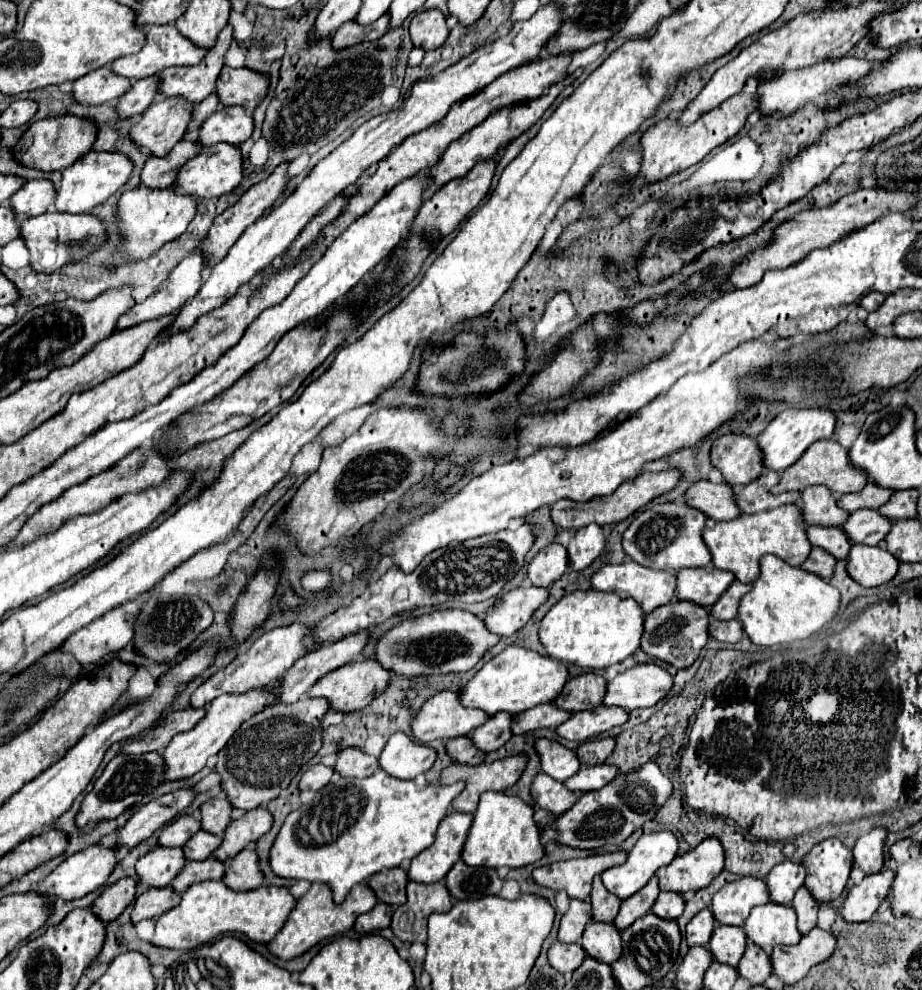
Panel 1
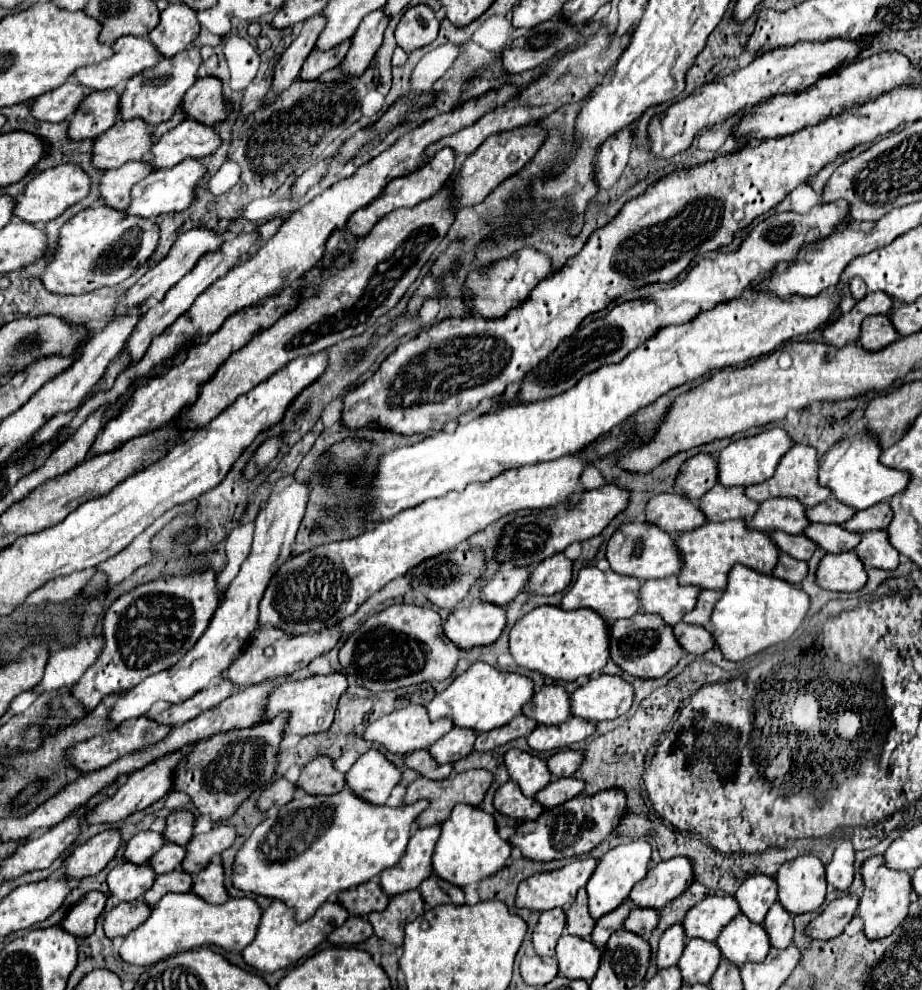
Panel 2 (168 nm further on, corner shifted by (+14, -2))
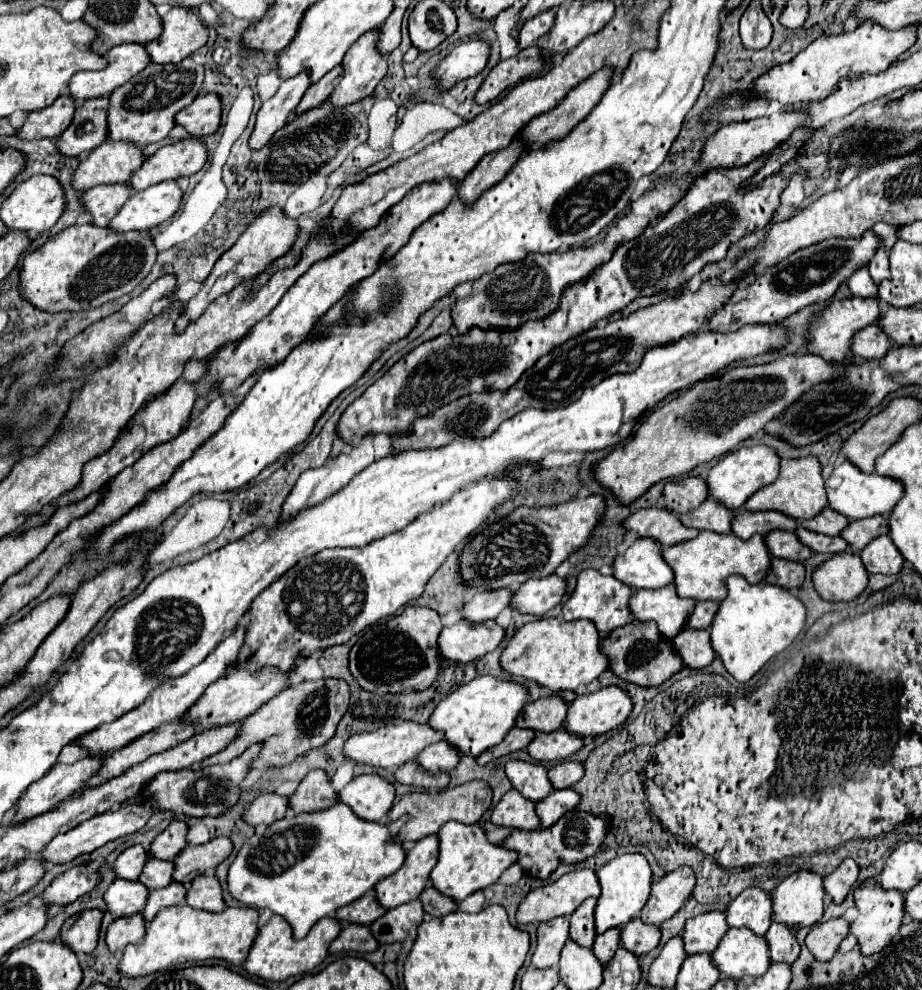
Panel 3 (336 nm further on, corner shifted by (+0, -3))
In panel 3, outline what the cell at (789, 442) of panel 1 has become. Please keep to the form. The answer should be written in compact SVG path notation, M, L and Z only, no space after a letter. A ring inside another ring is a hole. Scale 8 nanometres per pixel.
M754 445L754 447L740 447L738 451L732 451L724 459L720 459L710 469L710 473L706 477L706 483L708 483L712 499L722 501L730 509L738 509L758 489L776 481L778 475L780 475L780 455L768 445Z

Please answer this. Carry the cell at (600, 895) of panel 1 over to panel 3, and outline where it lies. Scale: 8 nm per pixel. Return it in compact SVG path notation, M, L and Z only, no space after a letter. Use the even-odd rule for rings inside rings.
M596 897L586 899L570 917L570 937L586 947L592 947L596 939L596 927L594 927L596 903L598 903Z

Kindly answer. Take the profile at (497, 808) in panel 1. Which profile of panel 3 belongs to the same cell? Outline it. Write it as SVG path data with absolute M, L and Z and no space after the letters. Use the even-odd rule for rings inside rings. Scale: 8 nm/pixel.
M448 821L440 829L438 837L440 837L440 855L436 867L430 873L430 879L436 889L440 889L444 895L456 901L466 899L470 893L478 889L486 889L494 885L500 879L500 875L518 859L516 851L490 843L486 831L478 823L464 825L458 821Z

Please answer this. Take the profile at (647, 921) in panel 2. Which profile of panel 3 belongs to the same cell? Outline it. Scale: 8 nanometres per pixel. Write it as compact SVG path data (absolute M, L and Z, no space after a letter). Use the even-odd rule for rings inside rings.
M632 919L632 921L628 921L628 925L622 927L620 941L628 951L632 951L636 955L644 955L658 945L660 935L662 935L660 927L648 925L642 919Z

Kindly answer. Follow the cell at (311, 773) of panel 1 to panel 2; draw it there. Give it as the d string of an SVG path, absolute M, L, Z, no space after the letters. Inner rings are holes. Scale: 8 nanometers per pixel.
M278 778L266 790L262 790L260 798L256 800L256 806L258 806L258 810L268 812L272 806L288 804L294 798L294 792L296 792L296 788L294 788L292 782L288 782L284 778Z

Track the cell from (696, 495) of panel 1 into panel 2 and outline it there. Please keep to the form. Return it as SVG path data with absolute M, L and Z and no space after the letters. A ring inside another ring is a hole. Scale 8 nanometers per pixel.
M656 494L646 502L646 522L664 528L664 532L676 536L686 530L700 528L706 520L704 514L686 496L680 494Z

